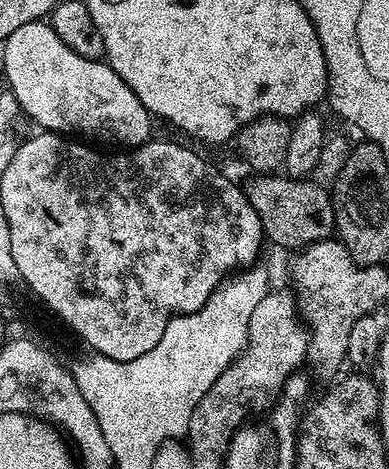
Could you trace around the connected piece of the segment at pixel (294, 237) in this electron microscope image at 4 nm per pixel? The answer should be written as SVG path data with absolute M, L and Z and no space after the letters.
M258 174L248 185L244 186L244 193L250 201L250 205L257 211L258 218L261 219L263 234L268 242L280 245L283 249L298 251L307 245L312 245L318 241L326 241L334 232L335 210L332 207L330 192L313 184L313 181L301 180L288 177L284 174Z

